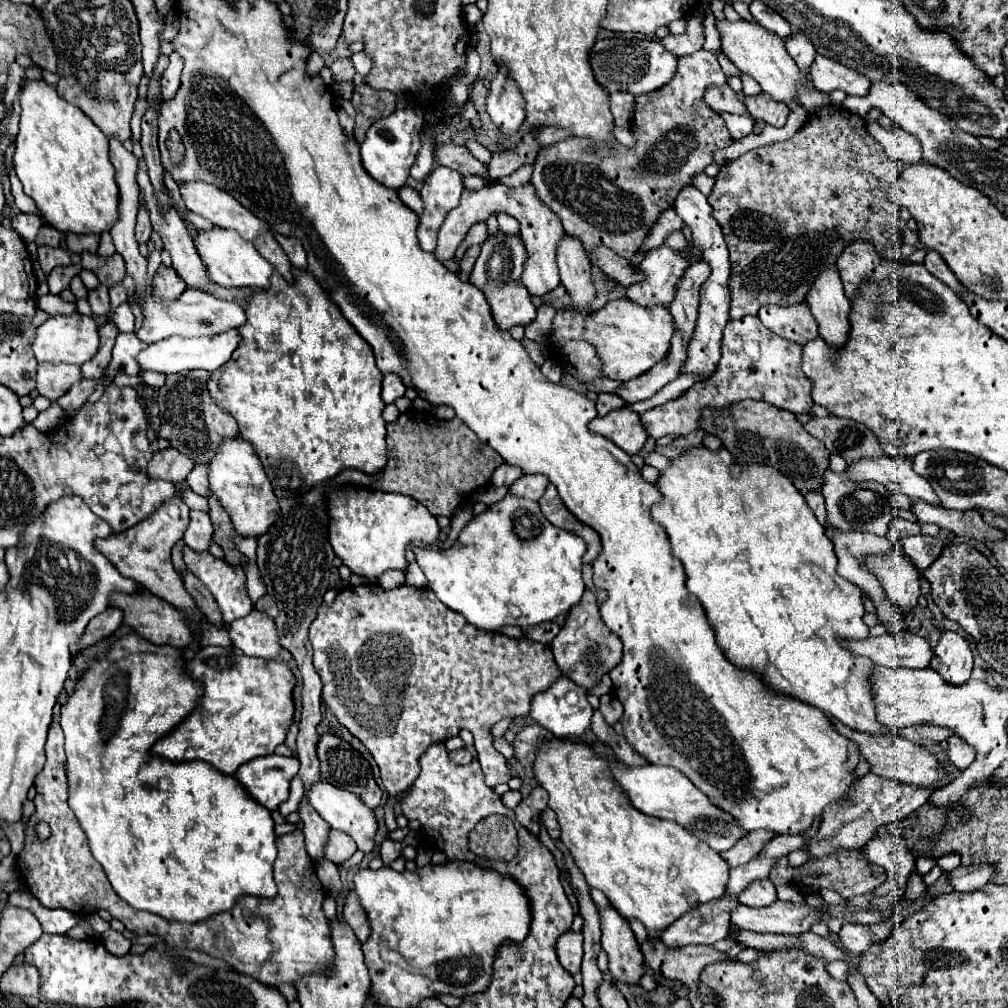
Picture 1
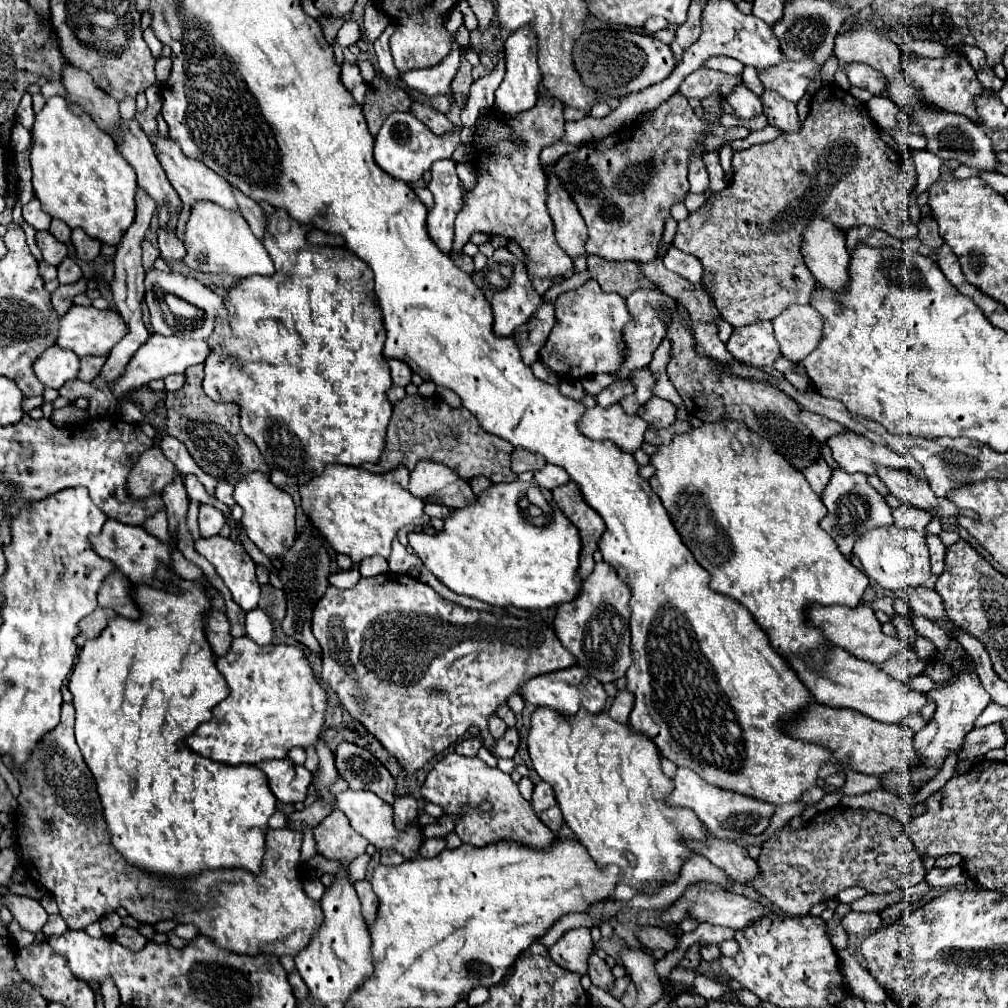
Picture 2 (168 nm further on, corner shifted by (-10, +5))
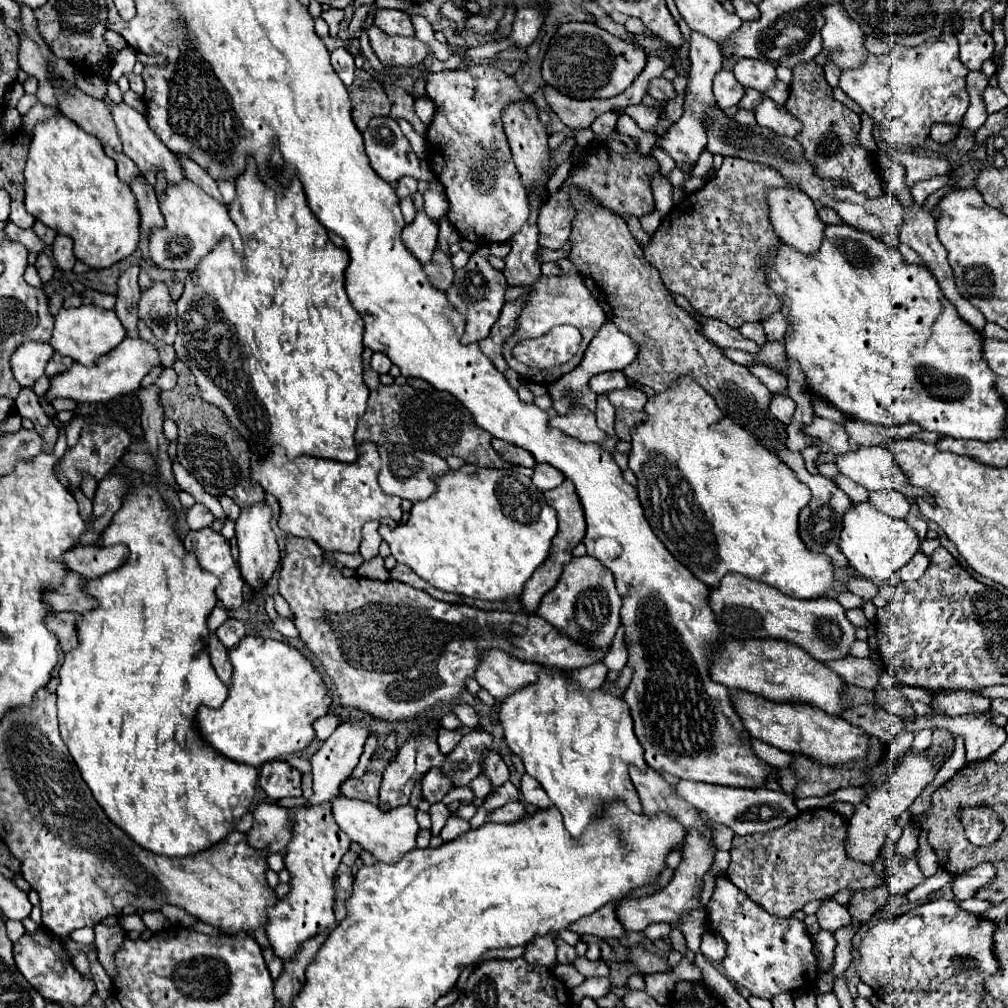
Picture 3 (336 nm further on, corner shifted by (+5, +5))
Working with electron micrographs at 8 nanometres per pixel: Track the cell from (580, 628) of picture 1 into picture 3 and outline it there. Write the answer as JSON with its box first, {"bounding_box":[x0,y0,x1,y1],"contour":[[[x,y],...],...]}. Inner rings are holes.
{"bounding_box":[538,555,622,649],"contour":[[[584,555],[574,557],[568,565],[564,565],[558,585],[542,599],[538,615],[582,645],[608,649],[620,625],[620,605],[622,601],[614,587],[612,573],[600,565],[600,561]]]}

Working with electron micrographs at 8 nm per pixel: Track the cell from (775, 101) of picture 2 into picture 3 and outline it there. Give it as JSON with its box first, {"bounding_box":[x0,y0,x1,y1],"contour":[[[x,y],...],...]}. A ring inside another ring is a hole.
{"bounding_box":[754,97,802,137],"contour":[[[768,97],[754,109],[754,113],[756,113],[756,121],[762,127],[768,127],[780,135],[796,137],[802,129],[802,123],[796,117],[792,117],[792,113],[788,113],[784,105],[776,105]]]}

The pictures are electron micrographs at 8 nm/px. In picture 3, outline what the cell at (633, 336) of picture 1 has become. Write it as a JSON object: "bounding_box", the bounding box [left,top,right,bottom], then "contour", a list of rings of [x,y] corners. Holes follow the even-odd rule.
{"bounding_box":[504,273,604,385],"contour":[[[566,273],[566,275],[558,275],[558,277],[544,277],[540,275],[540,279],[536,279],[534,283],[530,283],[530,291],[528,287],[516,287],[516,285],[508,285],[506,289],[506,301],[514,301],[514,299],[520,299],[522,295],[528,295],[526,297],[526,305],[524,309],[520,311],[520,317],[518,317],[518,325],[516,325],[516,333],[512,337],[508,337],[508,341],[504,343],[504,359],[508,363],[510,369],[514,369],[516,373],[520,373],[524,379],[528,381],[534,381],[534,383],[540,383],[540,385],[550,385],[552,381],[560,379],[564,373],[572,371],[584,357],[584,351],[588,347],[588,343],[592,341],[592,337],[598,333],[598,329],[604,325],[604,311],[602,307],[596,303],[596,299],[588,293],[588,289],[584,287],[584,283],[580,281],[580,275],[576,273]],[[560,323],[570,323],[574,327],[578,327],[578,331],[582,333],[582,345],[580,345],[580,351],[578,355],[560,365],[560,367],[552,367],[552,369],[544,369],[544,371],[534,371],[534,373],[528,373],[528,367],[522,365],[522,363],[516,363],[516,359],[512,357],[512,347],[522,341],[522,339],[534,339],[534,337],[540,337],[544,333],[548,333],[548,329],[560,325]]]}

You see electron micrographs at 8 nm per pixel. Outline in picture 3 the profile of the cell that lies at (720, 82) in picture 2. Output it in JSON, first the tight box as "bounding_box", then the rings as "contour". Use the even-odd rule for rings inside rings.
{"bounding_box":[646,77,676,101],"contour":[[[656,77],[648,83],[648,89],[646,93],[652,97],[652,99],[658,99],[658,101],[666,101],[666,99],[672,99],[676,93],[674,93],[674,87],[670,81],[666,81],[664,77]]]}

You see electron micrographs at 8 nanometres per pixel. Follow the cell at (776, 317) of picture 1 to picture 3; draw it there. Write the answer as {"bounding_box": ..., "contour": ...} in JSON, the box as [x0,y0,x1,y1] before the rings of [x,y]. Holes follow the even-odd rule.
{"bounding_box":[762,313,788,341],"contour":[[[772,313],[768,319],[762,321],[762,325],[764,325],[764,331],[766,331],[768,341],[782,341],[784,339],[784,333],[788,329],[786,317],[782,313]]]}

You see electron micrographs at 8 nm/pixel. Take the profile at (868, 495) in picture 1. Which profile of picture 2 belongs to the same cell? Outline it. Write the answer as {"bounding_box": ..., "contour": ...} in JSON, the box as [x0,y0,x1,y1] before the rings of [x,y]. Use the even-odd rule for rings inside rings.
{"bounding_box":[821,469,891,555],"contour":[[[833,469],[833,475],[827,485],[827,491],[823,493],[823,503],[827,507],[827,517],[821,521],[821,527],[837,541],[843,555],[851,555],[851,549],[863,533],[875,527],[891,527],[891,507],[885,503],[885,497],[869,485],[867,477],[863,473],[849,475],[843,469]]]}

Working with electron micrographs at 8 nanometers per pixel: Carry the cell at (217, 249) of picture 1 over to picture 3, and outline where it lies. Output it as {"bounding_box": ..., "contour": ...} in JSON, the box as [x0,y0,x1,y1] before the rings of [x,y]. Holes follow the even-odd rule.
{"bounding_box":[150,179,242,271],"contour":[[[184,179],[178,185],[166,185],[162,197],[160,197],[160,209],[164,215],[164,229],[152,229],[150,233],[150,259],[160,269],[184,269],[192,271],[200,257],[212,251],[212,247],[222,239],[230,237],[234,243],[236,253],[242,253],[242,239],[234,225],[234,221],[228,217],[226,205],[220,205],[214,197],[208,197],[198,185]],[[186,239],[186,241],[176,241]]]}

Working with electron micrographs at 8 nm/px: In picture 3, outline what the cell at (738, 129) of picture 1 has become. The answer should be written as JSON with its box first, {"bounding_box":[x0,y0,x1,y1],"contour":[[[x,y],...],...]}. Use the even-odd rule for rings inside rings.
{"bounding_box":[712,69,744,109],"contour":[[[720,69],[720,73],[716,73],[712,91],[714,91],[716,103],[720,109],[728,109],[730,105],[738,105],[740,99],[744,97],[744,87],[736,81],[734,73],[728,69]]]}

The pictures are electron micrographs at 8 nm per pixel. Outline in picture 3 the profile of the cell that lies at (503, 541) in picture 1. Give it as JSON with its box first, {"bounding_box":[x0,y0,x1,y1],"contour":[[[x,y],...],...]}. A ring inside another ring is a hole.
{"bounding_box":[378,465,556,601],"contour":[[[462,465],[460,469],[448,469],[448,473],[444,473],[444,477],[436,477],[436,493],[424,501],[416,501],[412,505],[410,511],[410,519],[396,529],[390,529],[388,525],[380,525],[378,533],[382,535],[382,539],[390,545],[390,551],[394,555],[394,559],[398,563],[408,565],[416,575],[420,575],[422,579],[426,579],[428,583],[432,583],[434,587],[442,589],[442,591],[450,591],[450,593],[458,593],[458,595],[468,595],[468,597],[476,597],[476,599],[486,599],[486,601],[502,601],[506,597],[518,597],[522,593],[524,583],[532,577],[532,573],[536,571],[536,567],[540,567],[544,563],[544,559],[548,557],[550,545],[552,545],[552,537],[556,535],[556,511],[544,501],[542,491],[538,491],[532,485],[532,479],[512,471],[512,469],[484,469],[478,465]]]}

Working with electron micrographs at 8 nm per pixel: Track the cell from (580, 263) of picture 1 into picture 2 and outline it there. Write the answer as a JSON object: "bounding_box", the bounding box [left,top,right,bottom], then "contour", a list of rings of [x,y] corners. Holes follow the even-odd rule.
{"bounding_box":[545,167,589,257],"contour":[[[545,167],[547,173],[547,207],[551,213],[551,219],[555,223],[555,237],[559,247],[571,257],[589,257],[585,251],[585,241],[587,241],[587,227],[583,217],[579,215],[575,203],[571,201],[569,193],[563,189],[561,181],[549,173],[549,167]]]}

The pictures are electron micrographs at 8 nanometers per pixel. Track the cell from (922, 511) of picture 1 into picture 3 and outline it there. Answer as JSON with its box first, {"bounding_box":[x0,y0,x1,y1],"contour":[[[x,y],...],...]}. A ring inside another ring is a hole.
{"bounding_box":[834,447,904,491],"contour":[[[860,447],[854,453],[844,453],[834,459],[838,471],[868,491],[888,489],[888,479],[904,479],[904,473],[896,461],[896,457],[878,447]]]}

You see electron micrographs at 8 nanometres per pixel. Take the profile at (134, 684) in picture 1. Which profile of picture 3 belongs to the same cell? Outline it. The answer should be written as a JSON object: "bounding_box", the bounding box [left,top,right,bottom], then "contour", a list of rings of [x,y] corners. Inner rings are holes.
{"bounding_box":[56,485,258,857],"contour":[[[142,485],[140,489],[130,487],[128,493],[124,495],[124,505],[120,507],[120,511],[116,513],[116,517],[110,521],[108,529],[104,529],[102,537],[98,539],[98,547],[108,547],[108,545],[126,545],[128,547],[128,559],[124,561],[124,565],[120,565],[118,569],[88,581],[88,593],[92,593],[92,597],[96,597],[98,607],[92,609],[92,613],[84,613],[80,617],[80,645],[76,649],[72,649],[70,653],[66,653],[64,663],[58,671],[60,675],[60,685],[56,689],[58,695],[58,723],[60,723],[60,733],[64,743],[70,749],[70,755],[74,757],[82,779],[86,781],[86,785],[90,787],[94,799],[100,803],[100,807],[104,809],[104,813],[110,817],[112,823],[116,823],[122,831],[126,831],[140,847],[158,853],[158,855],[168,855],[168,857],[184,857],[184,855],[192,855],[198,851],[208,849],[210,845],[218,843],[220,839],[224,839],[230,831],[234,831],[234,821],[238,821],[250,807],[254,793],[256,793],[256,779],[258,779],[258,771],[256,767],[250,765],[240,765],[236,761],[228,761],[224,755],[220,755],[216,749],[212,749],[200,735],[198,727],[196,727],[196,713],[198,709],[204,707],[214,707],[218,709],[228,695],[226,685],[218,679],[216,671],[212,669],[208,651],[204,649],[204,641],[208,641],[208,615],[212,613],[214,605],[216,605],[216,595],[214,589],[218,587],[218,579],[214,573],[204,571],[198,561],[196,555],[192,551],[186,551],[178,533],[178,519],[176,513],[168,507],[168,503],[162,499],[162,495],[158,493],[158,489],[154,485]]]}

